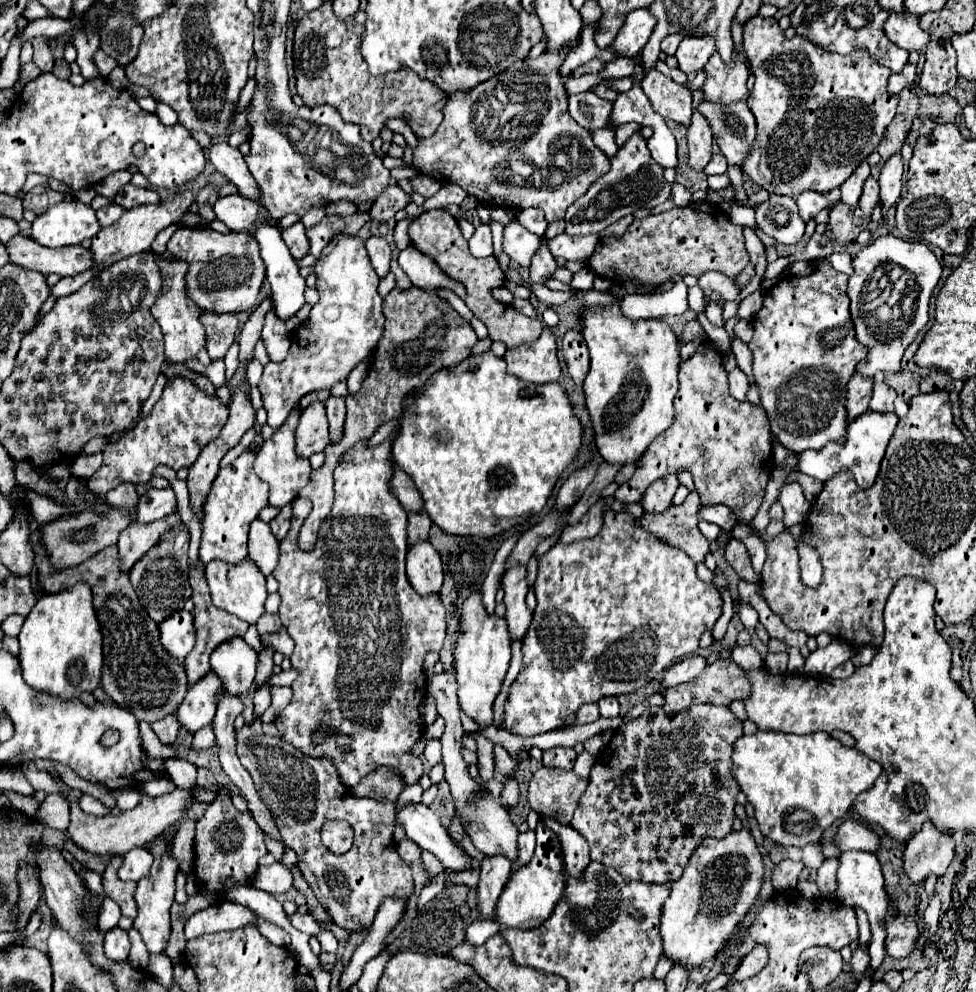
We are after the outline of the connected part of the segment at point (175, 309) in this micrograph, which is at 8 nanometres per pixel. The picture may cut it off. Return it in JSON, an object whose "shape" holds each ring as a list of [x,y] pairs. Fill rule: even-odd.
{"shape":[[[156,254],[156,260],[160,264],[160,272],[162,272],[164,282],[162,282],[160,296],[152,304],[152,314],[154,314],[154,318],[160,324],[162,334],[164,334],[166,364],[186,364],[188,360],[196,358],[202,348],[206,348],[206,334],[204,334],[204,328],[202,328],[202,324],[198,320],[200,308],[196,308],[196,304],[184,292],[186,264],[174,260],[170,254],[166,254],[164,258]]]}

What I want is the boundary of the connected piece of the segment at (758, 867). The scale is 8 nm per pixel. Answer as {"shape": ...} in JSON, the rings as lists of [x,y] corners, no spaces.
{"shape":[[[730,832],[720,840],[706,838],[692,854],[684,874],[672,884],[670,896],[664,902],[660,924],[664,956],[672,964],[692,970],[722,952],[738,924],[754,906],[762,878],[762,854],[750,832]]]}

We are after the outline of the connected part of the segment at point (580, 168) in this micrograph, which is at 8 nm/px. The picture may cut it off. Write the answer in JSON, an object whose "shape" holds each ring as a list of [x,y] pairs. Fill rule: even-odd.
{"shape":[[[544,52],[540,58],[536,60],[520,60],[520,64],[514,64],[514,68],[508,68],[504,70],[500,76],[494,76],[492,80],[486,80],[484,84],[478,84],[476,88],[472,88],[470,92],[462,92],[458,90],[456,94],[452,94],[446,104],[444,104],[444,120],[442,124],[438,126],[438,130],[430,136],[430,138],[418,138],[418,146],[414,148],[414,156],[412,156],[412,164],[414,168],[420,172],[420,174],[426,174],[426,176],[436,176],[436,180],[440,182],[452,182],[452,184],[458,184],[466,194],[470,196],[476,196],[480,204],[486,204],[486,206],[510,206],[510,208],[518,208],[518,210],[526,210],[526,208],[540,208],[546,216],[546,222],[556,222],[556,220],[562,220],[568,206],[572,206],[582,194],[586,194],[586,190],[590,188],[592,182],[596,182],[600,176],[604,176],[610,168],[610,160],[604,156],[604,152],[592,142],[590,138],[590,132],[580,128],[580,124],[576,124],[570,116],[568,116],[568,104],[566,104],[566,94],[564,94],[564,82],[562,78],[558,76],[558,68],[560,64],[564,62],[564,56],[548,56],[548,52]],[[562,136],[562,168],[556,166],[554,162],[554,146],[556,142],[560,140]]]}

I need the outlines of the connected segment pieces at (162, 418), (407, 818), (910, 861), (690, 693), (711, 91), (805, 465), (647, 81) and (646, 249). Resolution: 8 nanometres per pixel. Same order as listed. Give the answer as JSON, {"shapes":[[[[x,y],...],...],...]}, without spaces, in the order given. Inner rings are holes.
{"shapes":[[[[172,378],[164,386],[162,398],[156,402],[152,412],[142,418],[132,430],[120,434],[116,442],[106,444],[102,466],[88,478],[88,488],[92,492],[104,496],[104,492],[112,490],[116,484],[132,482],[144,484],[152,478],[152,470],[158,464],[166,464],[172,470],[180,470],[182,466],[192,466],[200,448],[206,446],[220,434],[220,428],[228,420],[228,408],[218,400],[204,396],[204,392],[196,392],[188,384],[188,380]]],[[[422,802],[404,804],[402,808],[398,808],[396,820],[406,830],[406,836],[420,848],[430,850],[436,858],[440,858],[444,868],[472,869],[472,858],[464,850],[454,846],[446,828],[440,824],[438,816]]],[[[924,822],[922,830],[908,840],[904,850],[904,872],[912,884],[922,884],[930,874],[942,876],[954,858],[954,840]]],[[[726,658],[726,660],[716,660],[714,664],[708,664],[696,680],[690,680],[690,682],[668,688],[664,692],[664,698],[666,698],[664,710],[668,714],[676,714],[676,712],[682,712],[682,710],[690,708],[692,704],[702,704],[702,702],[728,706],[732,700],[742,700],[748,694],[750,694],[750,682],[748,682],[744,670],[740,670],[730,658]]],[[[714,52],[704,70],[708,78],[702,90],[708,102],[730,106],[730,104],[748,100],[750,96],[750,90],[746,88],[748,68],[746,68],[746,62],[738,54],[734,54],[732,64],[724,64],[720,56]]],[[[866,412],[866,414],[854,418],[848,424],[844,442],[828,442],[820,450],[804,450],[804,452],[800,452],[796,456],[798,458],[798,468],[800,468],[800,472],[804,472],[804,474],[808,474],[812,478],[818,478],[822,482],[834,478],[840,470],[848,470],[856,478],[858,488],[866,490],[866,488],[870,488],[874,484],[874,480],[878,476],[880,462],[884,458],[888,440],[890,440],[896,424],[898,424],[898,416],[896,414]]],[[[648,70],[642,80],[642,90],[650,98],[654,110],[666,118],[688,126],[692,116],[692,94],[658,70]]],[[[696,202],[684,208],[672,208],[662,214],[646,216],[642,220],[634,220],[622,238],[602,238],[588,258],[588,268],[594,274],[608,278],[616,286],[624,286],[626,282],[648,284],[648,286],[662,286],[674,276],[702,276],[708,270],[718,270],[730,278],[736,278],[748,266],[748,252],[744,248],[744,234],[740,226],[734,226],[728,220],[728,214],[722,212],[716,204],[710,202]]]]}

